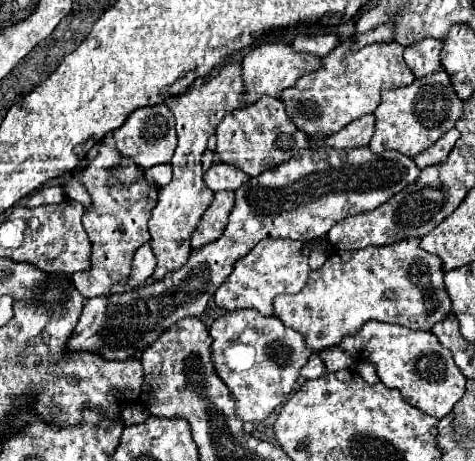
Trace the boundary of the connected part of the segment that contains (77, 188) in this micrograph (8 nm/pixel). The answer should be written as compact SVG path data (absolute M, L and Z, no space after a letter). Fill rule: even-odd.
M72 177L72 179L68 179L68 181L66 181L66 185L64 185L64 193L66 193L66 197L68 197L68 199L78 201L78 203L82 203L84 207L86 207L86 205L90 205L90 195L86 193L84 185L82 185L76 177Z

